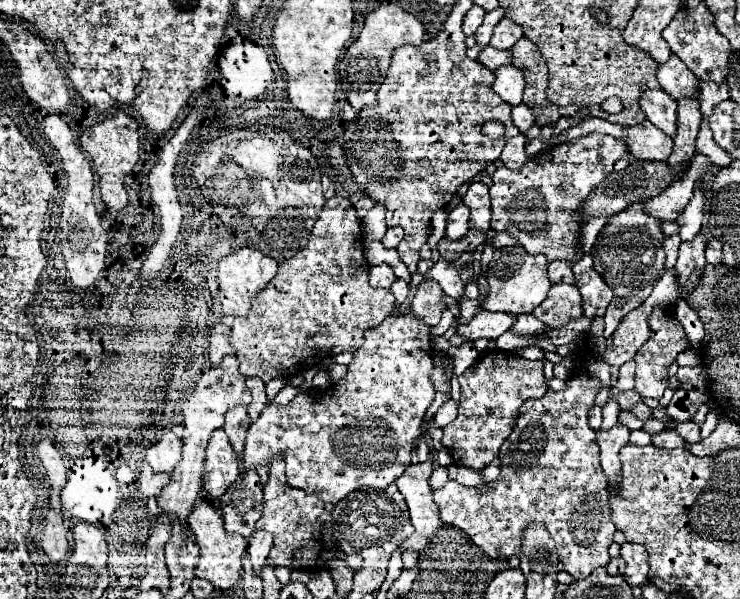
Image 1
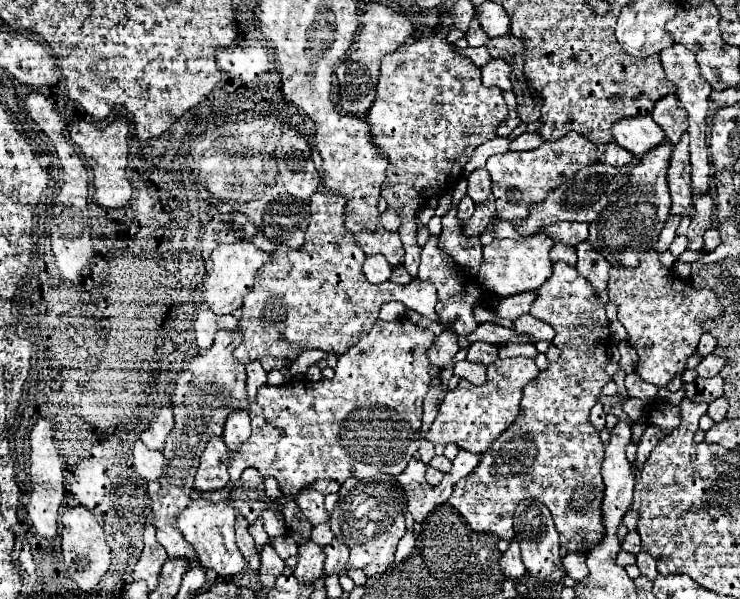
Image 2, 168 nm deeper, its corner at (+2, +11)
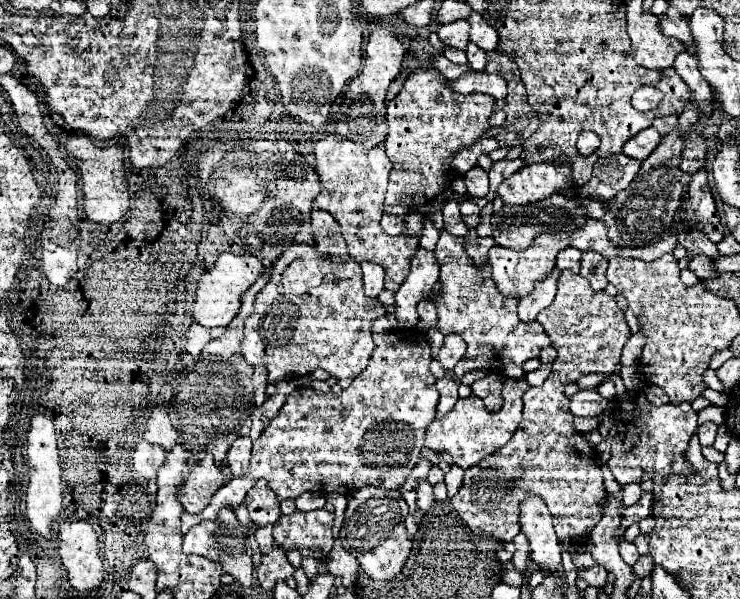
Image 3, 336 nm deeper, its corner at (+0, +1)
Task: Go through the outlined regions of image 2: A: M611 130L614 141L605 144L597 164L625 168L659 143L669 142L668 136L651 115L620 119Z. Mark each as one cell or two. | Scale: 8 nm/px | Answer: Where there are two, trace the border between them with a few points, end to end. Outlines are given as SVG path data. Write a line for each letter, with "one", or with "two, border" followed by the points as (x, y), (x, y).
A: two, border (613, 142), (617, 142), (626, 148), (635, 157)

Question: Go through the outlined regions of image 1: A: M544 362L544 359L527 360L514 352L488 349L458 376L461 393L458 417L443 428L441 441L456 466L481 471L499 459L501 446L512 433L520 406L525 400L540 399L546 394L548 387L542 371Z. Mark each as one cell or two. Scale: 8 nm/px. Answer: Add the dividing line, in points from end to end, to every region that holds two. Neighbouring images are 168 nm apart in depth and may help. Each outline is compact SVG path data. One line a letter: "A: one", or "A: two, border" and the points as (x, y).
A: one

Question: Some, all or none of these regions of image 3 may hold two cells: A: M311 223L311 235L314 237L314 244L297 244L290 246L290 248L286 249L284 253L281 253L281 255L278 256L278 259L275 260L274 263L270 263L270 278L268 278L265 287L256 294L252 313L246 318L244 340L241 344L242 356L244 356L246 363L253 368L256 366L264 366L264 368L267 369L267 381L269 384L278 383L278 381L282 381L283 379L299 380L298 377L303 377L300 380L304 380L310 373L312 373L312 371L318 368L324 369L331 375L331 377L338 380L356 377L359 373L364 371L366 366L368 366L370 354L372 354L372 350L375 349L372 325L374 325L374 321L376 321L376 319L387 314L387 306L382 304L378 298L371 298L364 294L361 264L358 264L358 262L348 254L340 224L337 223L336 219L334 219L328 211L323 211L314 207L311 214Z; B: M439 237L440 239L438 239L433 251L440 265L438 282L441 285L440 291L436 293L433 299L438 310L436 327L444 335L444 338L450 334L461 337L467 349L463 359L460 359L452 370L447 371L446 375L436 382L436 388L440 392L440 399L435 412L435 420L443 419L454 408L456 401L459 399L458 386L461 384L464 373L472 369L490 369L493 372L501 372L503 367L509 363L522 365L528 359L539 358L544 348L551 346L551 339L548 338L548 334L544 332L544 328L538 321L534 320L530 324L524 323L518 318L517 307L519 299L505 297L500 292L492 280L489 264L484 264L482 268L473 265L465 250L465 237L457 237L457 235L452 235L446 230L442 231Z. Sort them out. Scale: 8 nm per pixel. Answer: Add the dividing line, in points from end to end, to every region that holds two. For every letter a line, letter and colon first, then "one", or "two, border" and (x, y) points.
A: one
B: one

